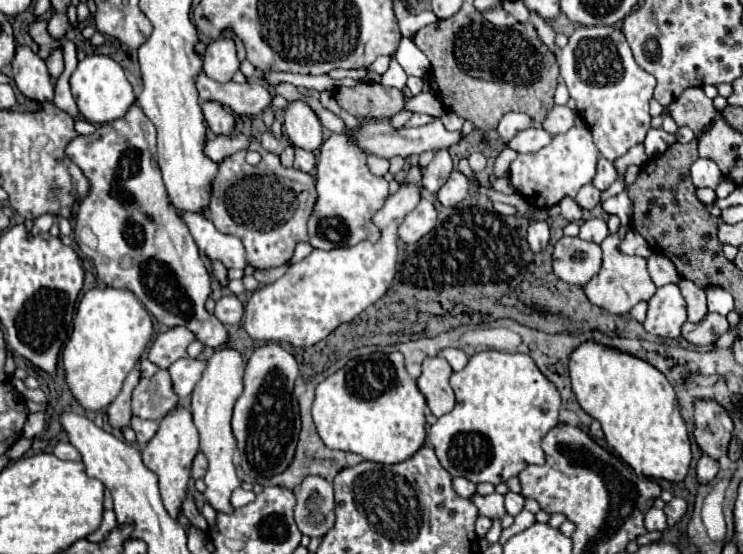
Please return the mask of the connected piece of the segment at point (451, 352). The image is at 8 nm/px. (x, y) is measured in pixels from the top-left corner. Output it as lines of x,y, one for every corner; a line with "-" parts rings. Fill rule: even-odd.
445,348
441,352
441,356
451,364
453,370
461,370
467,364
467,360
469,360
469,356
463,350
459,350
459,348

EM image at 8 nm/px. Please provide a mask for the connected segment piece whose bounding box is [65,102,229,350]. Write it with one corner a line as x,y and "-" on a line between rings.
137,102
127,110
127,114
119,120
103,124
89,136
73,138
67,148
65,156
73,160
89,180
89,194
81,200
75,220
75,238
79,238
81,228
91,228
97,236
97,248
85,246
81,240
79,248
87,258
93,260
99,282
131,290
145,308
165,326
185,326
189,328
197,340
209,348
229,346
229,334
225,326
205,310
205,302
211,294
211,276
199,256
199,250
191,238
187,224
179,218
179,214
171,208
169,198
165,194
165,186
161,180
161,172
157,166
157,148
155,148
155,126
137,106

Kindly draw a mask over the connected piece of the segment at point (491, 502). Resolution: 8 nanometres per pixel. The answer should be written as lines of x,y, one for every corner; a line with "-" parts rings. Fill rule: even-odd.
497,492
489,494
489,496
479,496
479,494
473,494
471,496
471,502
477,506
479,510
479,516
487,516
487,518
503,518
507,512
505,512
505,498

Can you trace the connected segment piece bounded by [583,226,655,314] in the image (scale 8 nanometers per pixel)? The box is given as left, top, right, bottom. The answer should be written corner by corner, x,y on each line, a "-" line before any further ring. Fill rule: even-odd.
619,226
619,230
611,236
607,236
603,242
601,242
601,248
603,248
603,264
601,264
601,270
595,278
591,278
587,284
585,284
585,294
587,298
599,306
599,308
605,308
613,314
627,314
635,304
639,302
647,302
653,294
655,294
655,284
647,272
647,260
641,258
641,256
627,256
619,250
621,246
621,240
625,238
625,234
629,232
627,226

